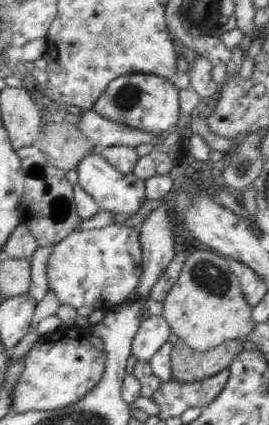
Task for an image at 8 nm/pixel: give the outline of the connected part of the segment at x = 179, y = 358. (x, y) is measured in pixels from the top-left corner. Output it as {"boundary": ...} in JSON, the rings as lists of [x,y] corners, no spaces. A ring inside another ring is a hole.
{"boundary":[[[178,339],[172,347],[172,379],[193,383],[228,369],[238,352],[243,351],[243,340],[227,340],[207,351],[197,351]]]}

